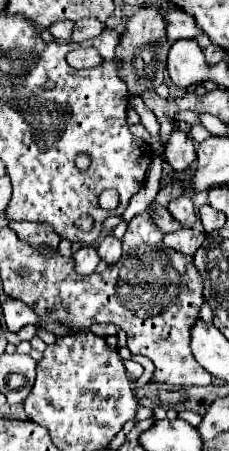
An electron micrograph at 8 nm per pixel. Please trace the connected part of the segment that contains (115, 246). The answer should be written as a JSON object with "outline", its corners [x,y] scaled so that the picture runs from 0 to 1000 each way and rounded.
{"outline":[[[463,523],[437,541],[428,541],[428,563],[437,563],[437,576],[454,576],[463,585],[498,585],[515,572],[524,572],[524,559],[533,559],[533,537],[507,532],[498,523]]]}

